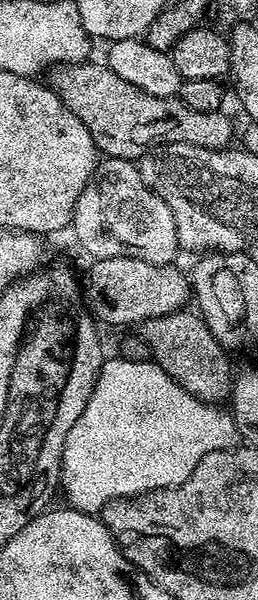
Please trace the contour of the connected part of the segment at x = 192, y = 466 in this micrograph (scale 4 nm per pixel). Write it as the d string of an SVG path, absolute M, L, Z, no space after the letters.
M104 359L93 394L65 438L61 488L67 491L66 503L79 512L99 514L110 500L140 496L158 488L175 488L197 470L197 462L205 454L234 448L240 443L241 428L239 432L236 417L223 410L186 392L164 368L151 360Z

